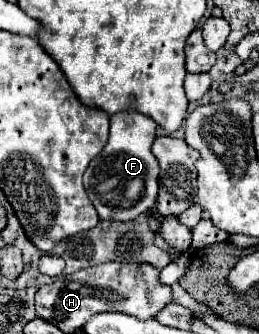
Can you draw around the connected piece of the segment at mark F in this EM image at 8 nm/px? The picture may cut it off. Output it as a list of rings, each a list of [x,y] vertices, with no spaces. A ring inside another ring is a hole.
[[[120,111],[110,117],[110,139],[84,173],[86,193],[100,219],[128,221],[148,211],[158,195],[158,161],[152,153],[156,123],[136,111]]]

